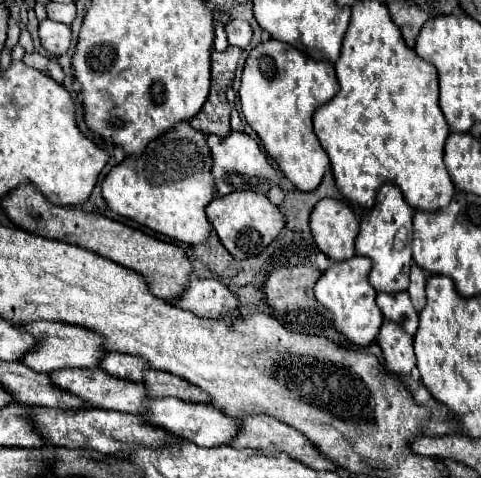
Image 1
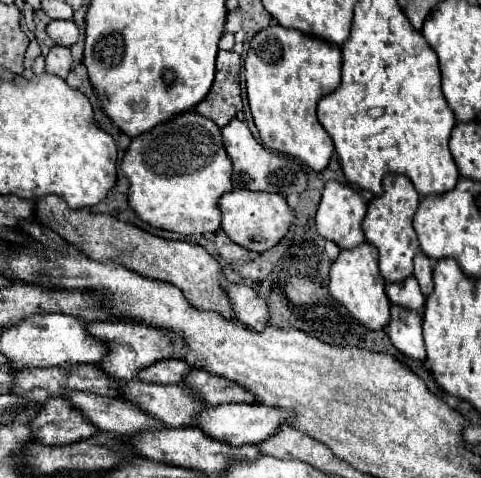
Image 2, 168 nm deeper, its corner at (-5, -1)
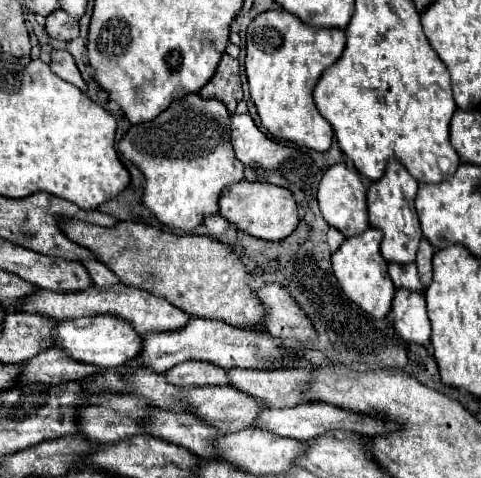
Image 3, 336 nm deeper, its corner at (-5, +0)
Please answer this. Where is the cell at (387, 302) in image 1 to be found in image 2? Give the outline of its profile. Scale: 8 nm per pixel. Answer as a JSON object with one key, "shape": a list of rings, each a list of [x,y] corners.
{"shape":[[[414,276],[402,280],[402,282],[394,282],[394,284],[386,284],[386,294],[390,298],[392,304],[422,312],[424,308],[424,294],[420,292],[418,280]]]}

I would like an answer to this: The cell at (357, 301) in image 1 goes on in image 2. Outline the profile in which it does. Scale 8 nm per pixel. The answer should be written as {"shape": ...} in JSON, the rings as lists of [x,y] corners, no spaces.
{"shape":[[[362,242],[354,250],[342,250],[330,266],[330,294],[370,330],[382,330],[390,322],[390,300],[384,292],[384,286],[386,280],[378,270],[378,250],[368,242]]]}

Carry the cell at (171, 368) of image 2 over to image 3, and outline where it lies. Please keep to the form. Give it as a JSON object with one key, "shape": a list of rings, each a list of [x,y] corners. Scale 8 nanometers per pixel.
{"shape":[[[186,361],[174,365],[164,373],[166,383],[176,387],[198,387],[198,385],[228,385],[228,377],[222,367],[214,367],[212,363]]]}

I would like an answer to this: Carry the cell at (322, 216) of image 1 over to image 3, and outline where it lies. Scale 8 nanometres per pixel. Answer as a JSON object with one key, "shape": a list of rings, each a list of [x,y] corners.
{"shape":[[[332,165],[318,187],[318,203],[320,203],[320,211],[324,215],[324,221],[338,229],[344,237],[356,237],[360,233],[364,233],[370,225],[368,225],[368,211],[366,211],[366,187],[362,177],[354,171],[348,169],[346,165]]]}

